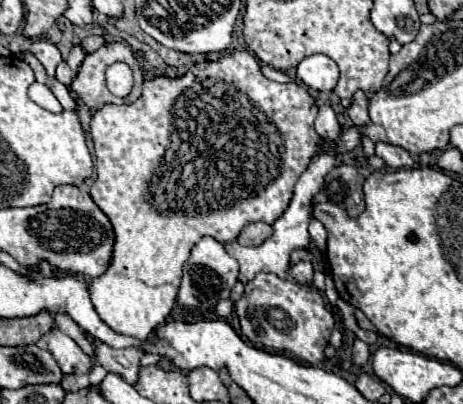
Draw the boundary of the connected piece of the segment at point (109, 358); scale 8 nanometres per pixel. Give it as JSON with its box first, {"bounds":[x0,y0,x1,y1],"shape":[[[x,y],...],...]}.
{"bounds":[94,341,144,385],"shape":[[[94,341],[96,347],[96,363],[104,365],[108,371],[122,375],[128,383],[134,385],[140,369],[140,357],[144,351],[130,347],[130,349],[110,349],[108,345]]]}

